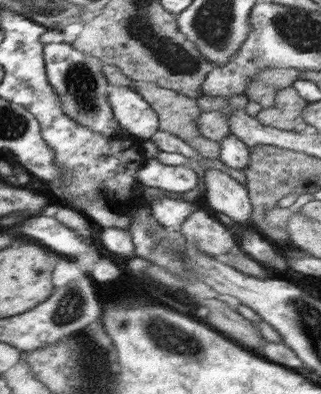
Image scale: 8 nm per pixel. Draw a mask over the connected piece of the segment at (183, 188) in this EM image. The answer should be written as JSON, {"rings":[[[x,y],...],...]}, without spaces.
{"rings":[[[146,159],[138,169],[138,183],[166,192],[185,193],[197,186],[197,174],[189,166],[166,166],[156,159]]]}

